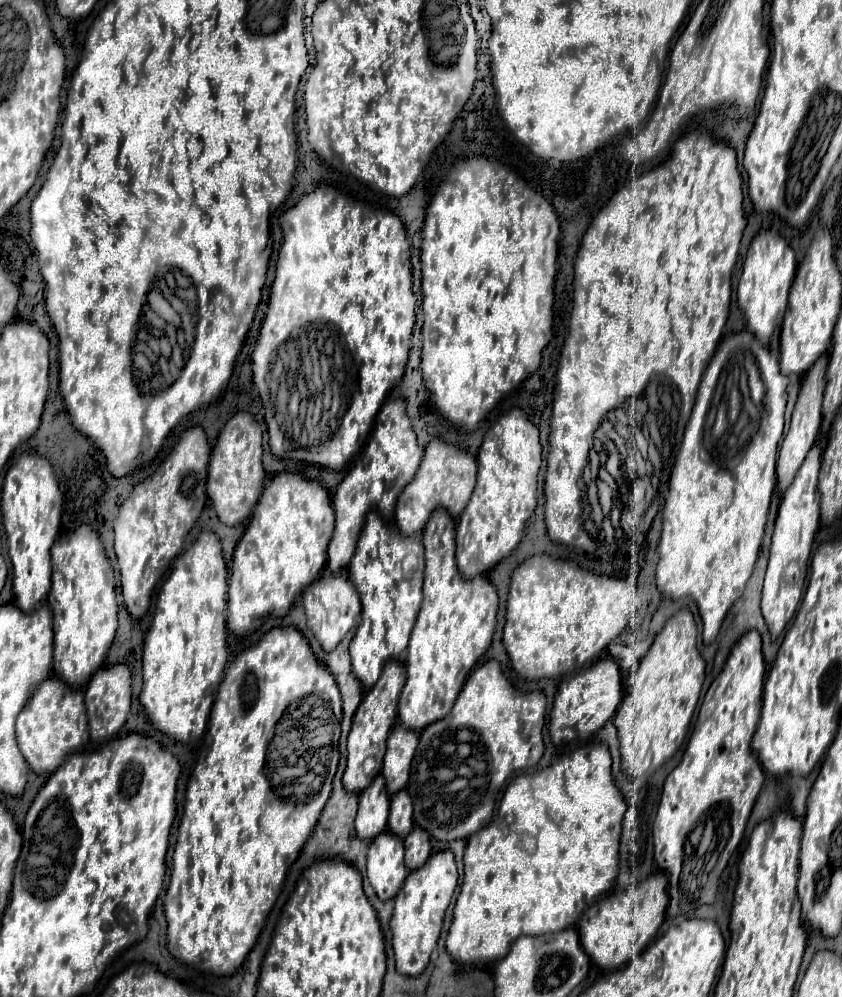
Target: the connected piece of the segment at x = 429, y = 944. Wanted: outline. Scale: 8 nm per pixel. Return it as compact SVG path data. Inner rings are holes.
M449 850L433 852L421 868L409 870L407 880L403 882L399 894L393 898L395 908L391 916L393 950L399 974L419 976L427 968L431 952L437 946L437 938L443 924L443 912L449 906L455 886L457 886L457 866L455 856Z

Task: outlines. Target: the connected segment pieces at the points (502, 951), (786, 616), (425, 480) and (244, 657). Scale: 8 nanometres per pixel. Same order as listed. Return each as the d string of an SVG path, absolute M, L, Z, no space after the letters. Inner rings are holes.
M603 742L583 744L569 754L555 758L547 768L517 776L509 782L493 824L467 840L463 856L465 876L453 908L447 952L459 964L489 964L503 958L509 952L511 942L519 936L541 936L573 926L581 912L615 884L625 810L625 798L615 786L611 774L609 748ZM521 834L535 838L533 854L529 855L521 848Z
M815 442L803 460L803 466L795 474L791 486L785 490L781 504L779 504L773 544L771 544L771 556L769 556L769 566L765 574L765 584L763 584L763 600L761 600L761 612L769 626L773 640L779 638L787 622L793 618L799 606L801 594L803 594L803 584L807 576L807 560L811 554L813 536L819 528L819 504L817 504L819 502L819 494L817 494L819 458L821 458L821 446L819 442Z
M435 436L425 446L425 454L423 454L423 460L419 464L415 478L403 488L403 492L397 498L395 522L397 522L399 530L407 536L421 532L425 528L431 512L437 506L449 510L451 516L461 514L473 492L475 476L477 476L477 460L469 454L469 450L455 446L455 444L447 444L445 440Z
M273 628L269 630L257 644L251 648L241 650L233 664L227 668L225 678L219 684L215 704L209 716L209 724L203 736L203 746L201 754L197 760L197 770L193 770L189 784L187 784L187 794L185 794L185 806L183 806L183 818L179 822L177 830L177 844L173 852L173 870L171 870L171 882L165 894L165 918L167 918L167 946L169 952L179 958L185 964L193 964L205 972L215 972L221 976L233 974L245 960L247 952L253 948L265 918L269 910L273 908L281 884L285 880L287 868L295 862L299 856L303 844L307 842L313 826L319 820L319 814L331 796L331 782L339 764L339 734L341 734L341 694L339 686L335 684L335 678L327 668L315 658L309 642L305 636L293 628Z

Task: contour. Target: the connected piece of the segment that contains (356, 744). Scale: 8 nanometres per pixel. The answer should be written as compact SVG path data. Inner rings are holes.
M389 660L383 666L383 672L375 686L367 690L363 696L355 716L353 716L353 726L349 732L347 740L347 768L343 774L343 784L349 792L361 792L367 788L367 784L373 780L373 776L381 770L383 764L383 754L385 754L385 740L389 736L389 730L397 722L397 704L399 704L399 692L403 690L403 680L405 680L405 668L397 660Z

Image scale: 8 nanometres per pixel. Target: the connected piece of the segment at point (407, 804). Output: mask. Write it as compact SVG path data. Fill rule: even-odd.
M399 790L391 796L391 808L389 808L389 822L387 828L395 832L395 836L403 838L413 828L413 806L411 796L407 790Z

